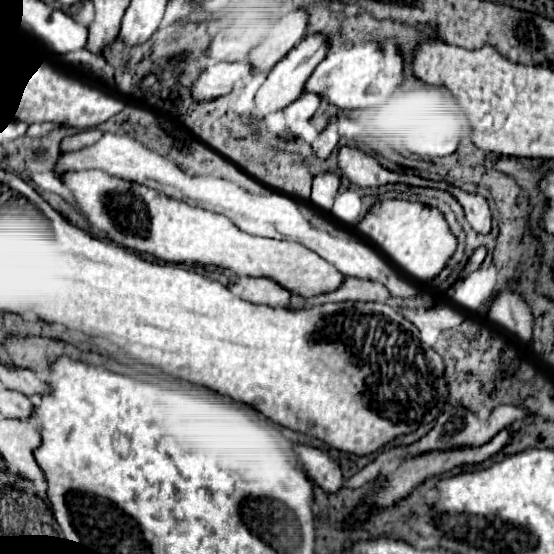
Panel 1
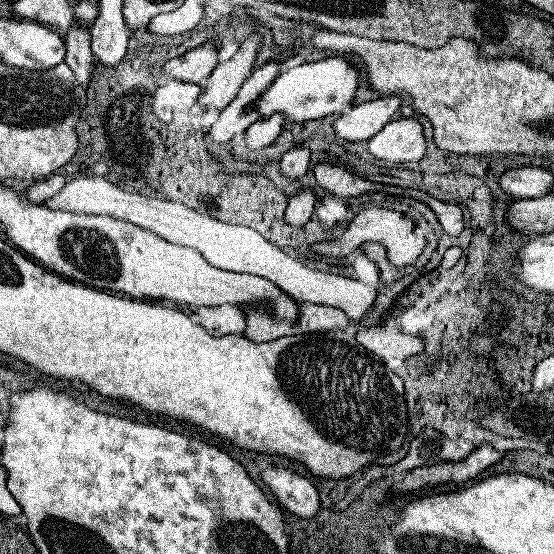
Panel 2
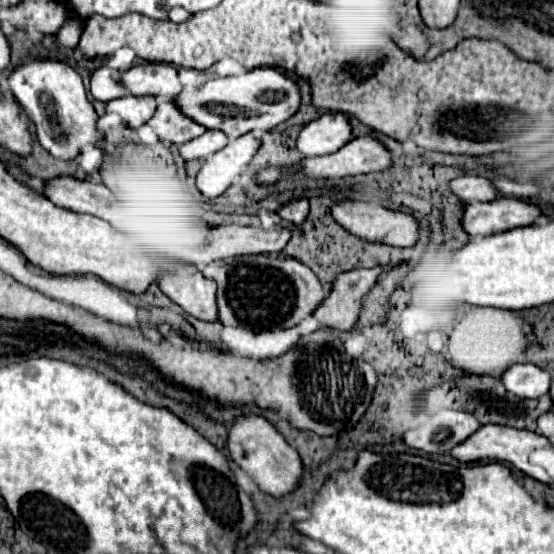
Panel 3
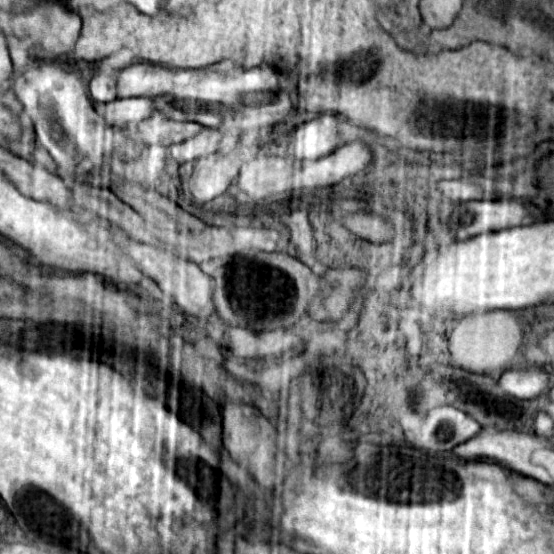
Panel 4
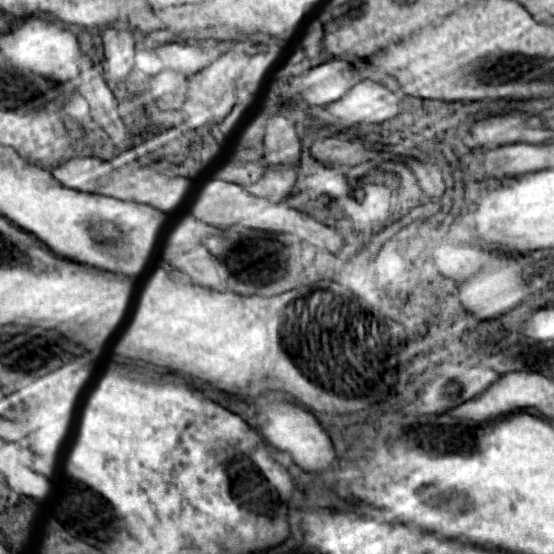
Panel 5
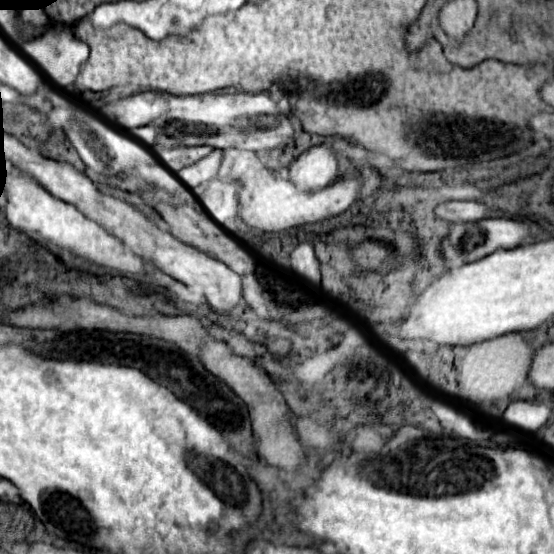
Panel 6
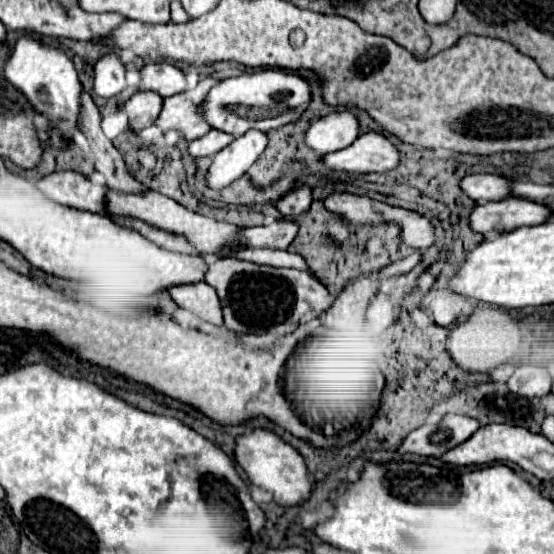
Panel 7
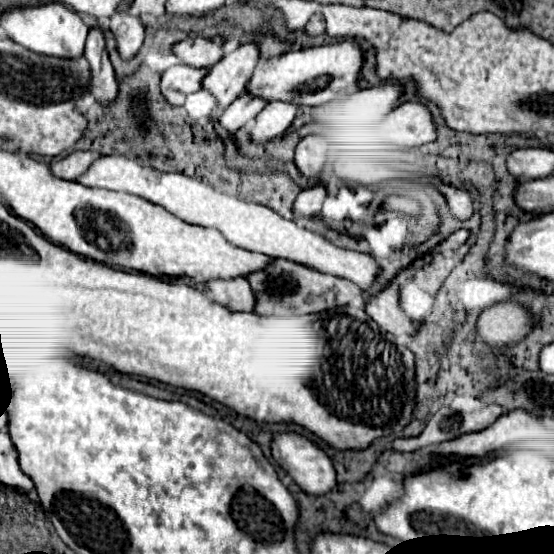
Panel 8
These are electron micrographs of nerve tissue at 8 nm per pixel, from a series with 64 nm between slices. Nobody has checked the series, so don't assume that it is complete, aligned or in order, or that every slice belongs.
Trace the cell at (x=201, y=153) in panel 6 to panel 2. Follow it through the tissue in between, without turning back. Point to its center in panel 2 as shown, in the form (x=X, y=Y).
(x=227, y=78)

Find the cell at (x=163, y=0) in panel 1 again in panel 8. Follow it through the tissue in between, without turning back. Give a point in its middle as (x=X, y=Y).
(x=128, y=29)

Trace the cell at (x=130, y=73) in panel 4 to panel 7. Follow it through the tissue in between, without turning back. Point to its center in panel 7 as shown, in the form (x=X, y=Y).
(x=162, y=78)

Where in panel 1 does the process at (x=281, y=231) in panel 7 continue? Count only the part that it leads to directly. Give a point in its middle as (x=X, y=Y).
(x=326, y=186)

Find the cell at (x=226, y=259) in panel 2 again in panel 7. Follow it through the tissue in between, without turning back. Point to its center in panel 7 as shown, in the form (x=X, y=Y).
(x=210, y=237)

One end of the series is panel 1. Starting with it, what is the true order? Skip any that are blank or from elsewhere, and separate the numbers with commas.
1, 2, 8, 5, 7, 3, 4, 6

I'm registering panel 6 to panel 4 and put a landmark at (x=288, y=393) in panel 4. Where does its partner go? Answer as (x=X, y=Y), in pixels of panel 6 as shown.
(x=322, y=388)

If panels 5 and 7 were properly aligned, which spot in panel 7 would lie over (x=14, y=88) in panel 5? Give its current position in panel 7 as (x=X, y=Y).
(x=5, y=98)

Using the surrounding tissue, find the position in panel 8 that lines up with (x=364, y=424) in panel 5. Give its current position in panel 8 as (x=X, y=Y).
(x=366, y=449)

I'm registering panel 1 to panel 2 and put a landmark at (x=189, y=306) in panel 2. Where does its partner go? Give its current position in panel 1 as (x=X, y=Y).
(x=220, y=271)

